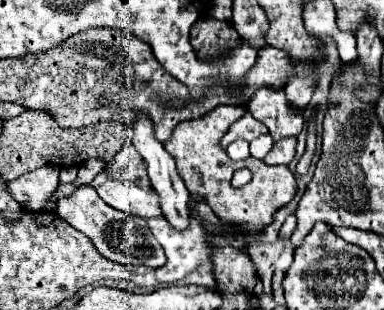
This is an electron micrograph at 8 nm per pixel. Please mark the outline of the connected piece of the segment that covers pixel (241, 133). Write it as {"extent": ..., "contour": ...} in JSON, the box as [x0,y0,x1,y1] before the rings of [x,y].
{"extent":[221,113,267,149],"contour":[[[245,113],[245,117],[241,117],[239,121],[235,121],[231,125],[231,129],[223,135],[221,139],[221,149],[227,149],[231,141],[235,139],[247,139],[247,141],[253,141],[257,135],[261,133],[267,133],[267,127],[259,121],[255,121],[255,117],[251,117],[249,113]]]}

